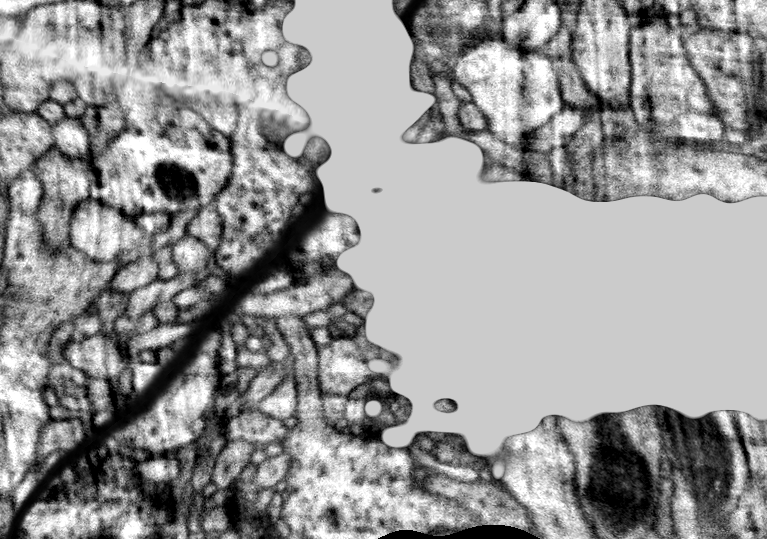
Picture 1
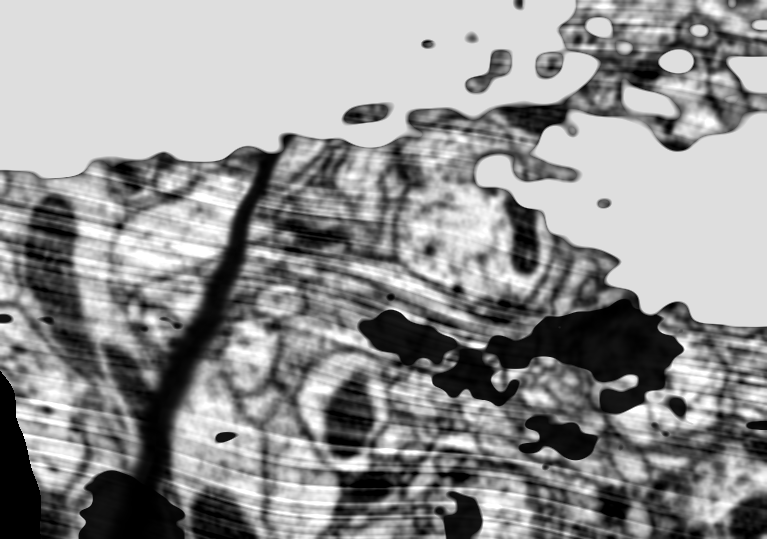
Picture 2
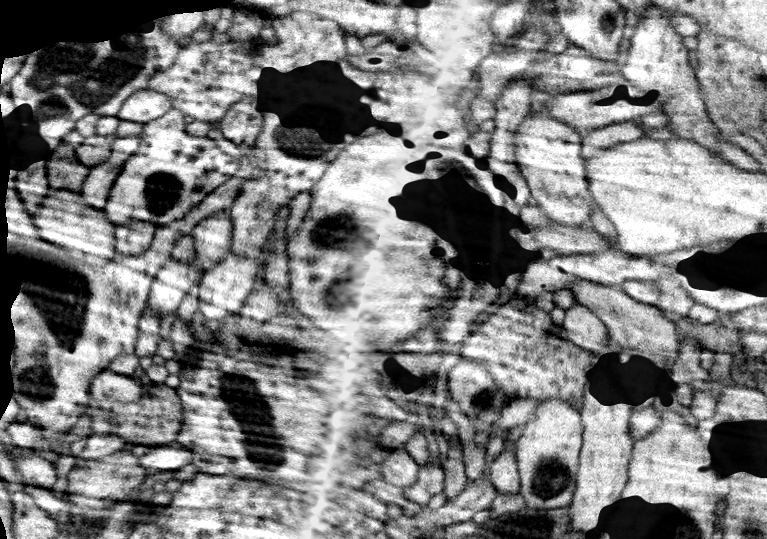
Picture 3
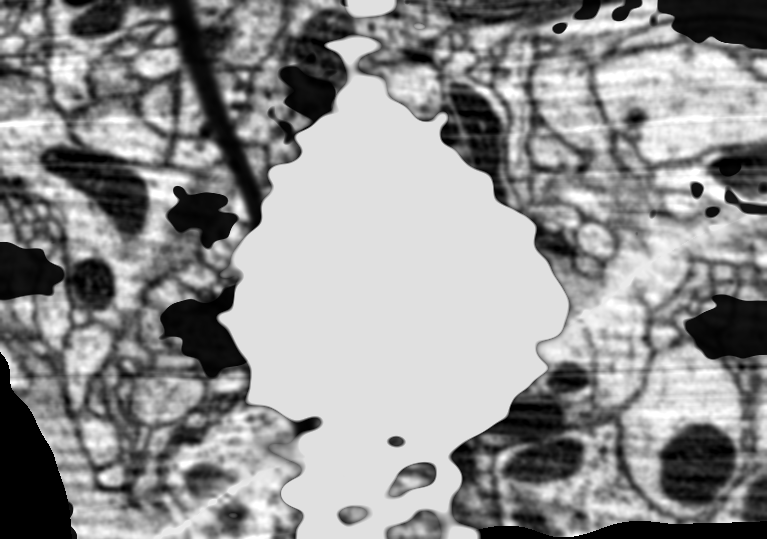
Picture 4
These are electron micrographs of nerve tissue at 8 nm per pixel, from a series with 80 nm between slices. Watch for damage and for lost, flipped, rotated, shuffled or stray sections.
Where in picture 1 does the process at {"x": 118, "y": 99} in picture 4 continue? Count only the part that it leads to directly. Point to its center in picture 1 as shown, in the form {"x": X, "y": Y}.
{"x": 103, "y": 234}

